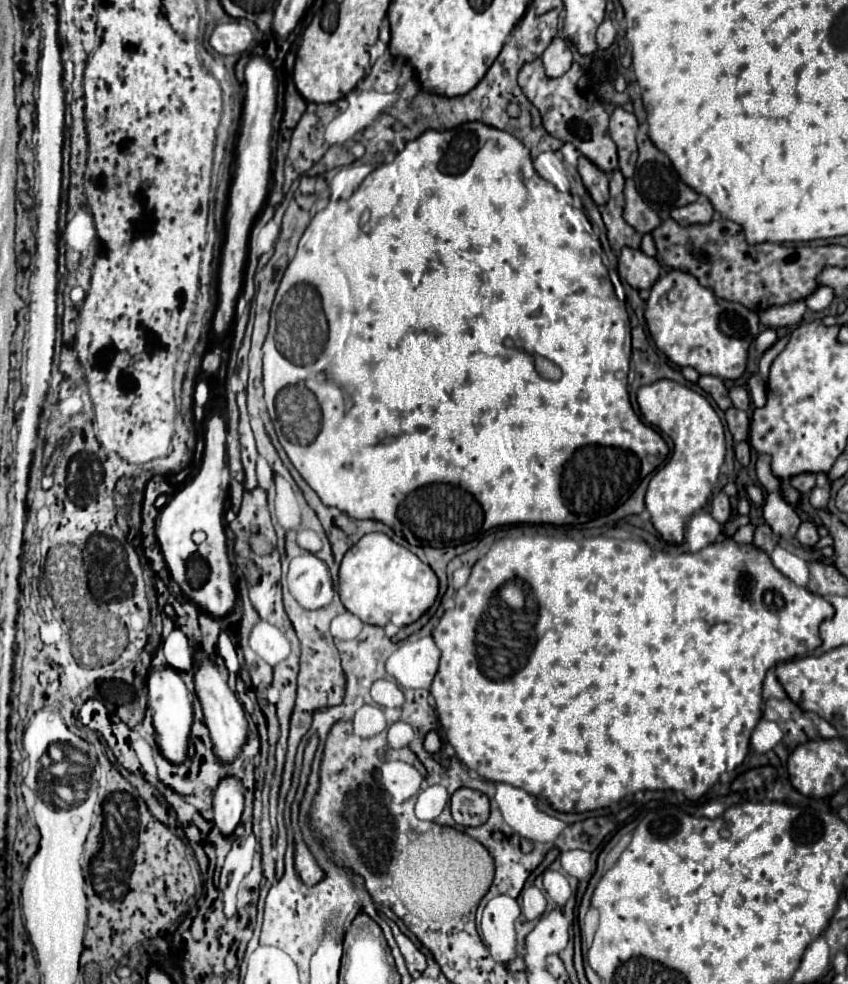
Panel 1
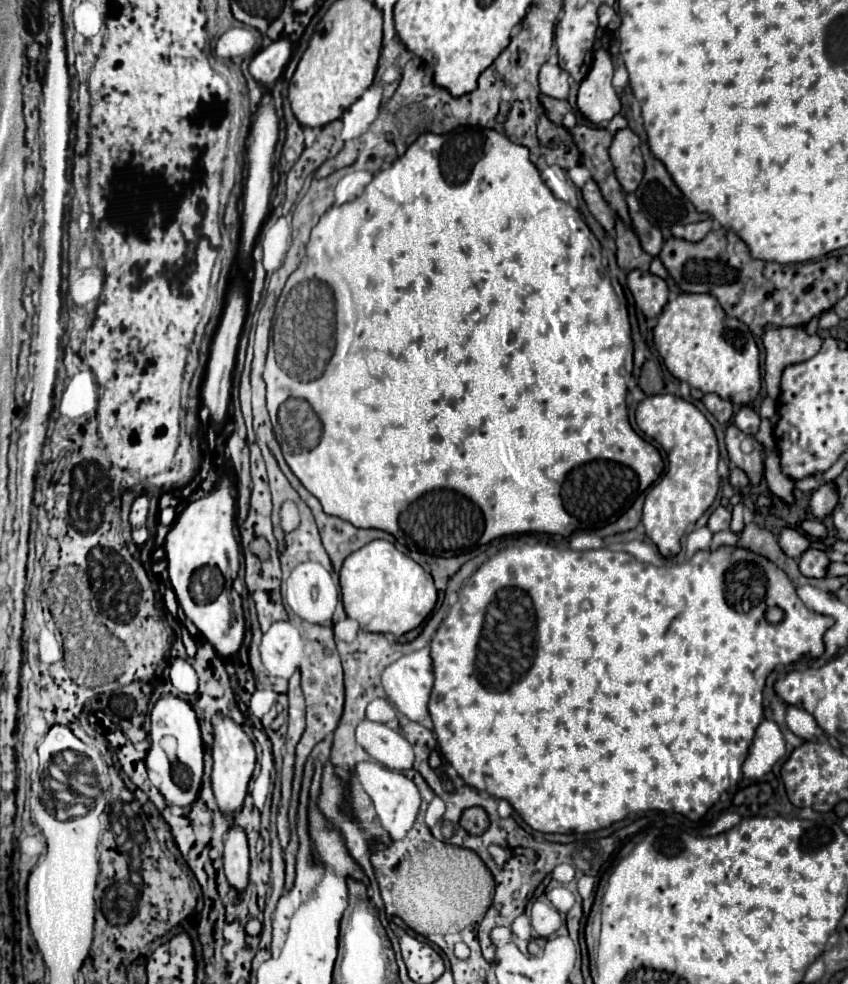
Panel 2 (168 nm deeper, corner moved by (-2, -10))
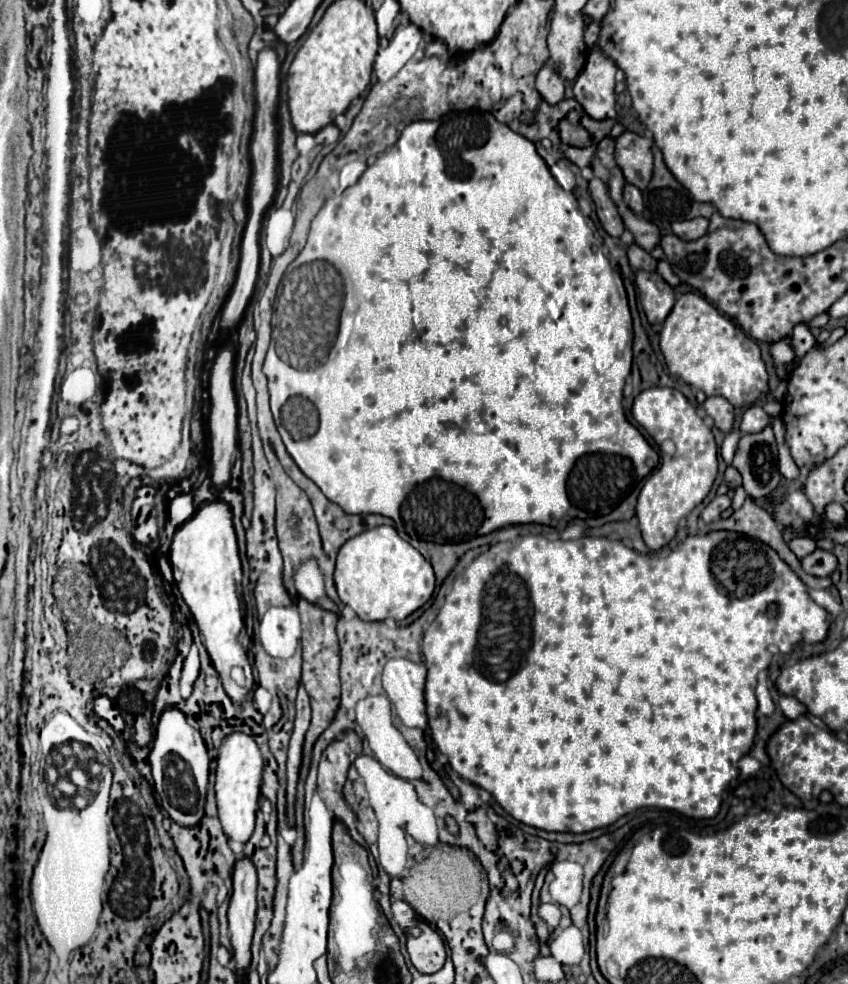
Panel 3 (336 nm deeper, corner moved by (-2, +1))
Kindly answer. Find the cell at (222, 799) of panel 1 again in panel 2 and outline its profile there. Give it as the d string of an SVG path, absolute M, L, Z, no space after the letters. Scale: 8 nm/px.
M232 824L224 840L224 872L230 886L234 886L238 892L244 890L248 884L248 866L250 858L248 858L246 834L240 826Z

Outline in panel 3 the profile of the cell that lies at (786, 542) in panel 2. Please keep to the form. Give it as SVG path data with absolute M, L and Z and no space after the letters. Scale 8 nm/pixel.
M798 537L790 541L790 549L798 559L804 559L806 555L810 555L816 549L816 543L810 537Z

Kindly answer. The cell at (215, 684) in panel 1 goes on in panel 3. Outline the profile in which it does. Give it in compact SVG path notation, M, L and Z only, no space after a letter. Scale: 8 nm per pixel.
M244 733L228 735L218 751L218 769L216 769L216 803L218 803L218 819L222 823L222 831L228 837L230 849L234 853L242 853L244 845L254 833L258 799L262 789L262 771L264 759L254 737Z

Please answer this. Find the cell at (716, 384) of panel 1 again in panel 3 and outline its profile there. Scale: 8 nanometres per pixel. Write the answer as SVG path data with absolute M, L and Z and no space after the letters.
M708 397L704 401L706 413L714 419L714 425L722 433L730 433L734 427L734 407L724 397Z

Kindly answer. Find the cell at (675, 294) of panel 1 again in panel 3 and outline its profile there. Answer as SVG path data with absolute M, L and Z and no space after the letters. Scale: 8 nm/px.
M698 293L678 297L662 325L660 349L672 375L704 391L708 397L720 395L728 399L736 409L748 409L768 391L768 373L756 341Z

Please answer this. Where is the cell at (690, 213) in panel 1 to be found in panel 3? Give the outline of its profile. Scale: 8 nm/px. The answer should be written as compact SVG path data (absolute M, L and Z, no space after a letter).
M696 217L696 219L690 219L690 221L676 221L672 223L672 231L684 239L684 241L694 241L694 239L700 239L708 229L708 219L704 217Z

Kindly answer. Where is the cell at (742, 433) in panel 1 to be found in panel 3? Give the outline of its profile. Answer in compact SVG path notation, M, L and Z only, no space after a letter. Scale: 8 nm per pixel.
M766 427L762 433L744 435L738 443L732 467L740 471L742 487L748 497L768 497L782 479L778 471L778 449L772 427Z

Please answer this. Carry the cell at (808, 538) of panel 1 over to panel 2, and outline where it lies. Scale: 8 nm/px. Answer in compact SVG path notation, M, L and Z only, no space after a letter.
M808 548L800 556L798 564L800 564L800 572L804 576L808 576L808 578L822 578L822 576L826 576L826 568L828 568L830 560L828 560L826 552L816 550L816 548Z

